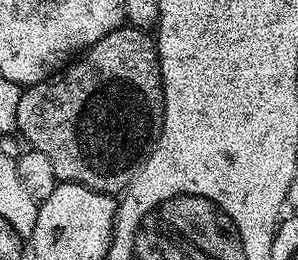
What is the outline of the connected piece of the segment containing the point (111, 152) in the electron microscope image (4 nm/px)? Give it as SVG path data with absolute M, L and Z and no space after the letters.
M120 27L114 29L105 39L91 46L78 59L72 60L62 71L45 81L39 81L35 85L26 86L20 95L20 103L17 106L16 130L23 132L23 137L28 141L30 148L37 152L43 152L52 161L53 171L60 182L72 181L78 185L84 185L95 189L98 193L118 194L126 190L127 185L143 164L145 158L151 154L151 148L159 138L159 128L163 125L163 76L159 73L159 59L157 56L157 45L152 34L139 27Z

